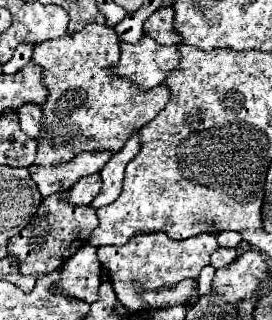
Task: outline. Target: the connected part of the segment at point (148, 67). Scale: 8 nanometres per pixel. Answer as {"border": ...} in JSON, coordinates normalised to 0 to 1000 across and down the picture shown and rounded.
{"border":[[[526,113],[504,138],[445,138],[445,175],[408,231],[467,244],[511,281],[555,281],[599,263],[621,219],[643,219],[658,194],[658,163],[643,144],[599,144],[555,113]]]}

